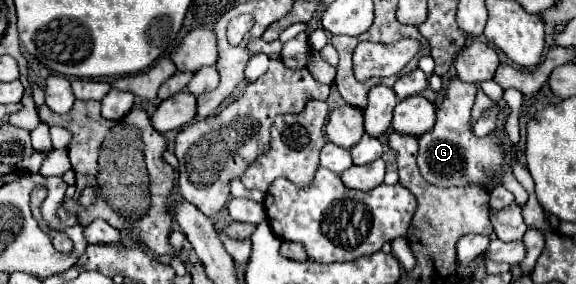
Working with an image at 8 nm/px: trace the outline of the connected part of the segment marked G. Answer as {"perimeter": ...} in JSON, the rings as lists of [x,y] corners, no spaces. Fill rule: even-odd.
{"perimeter":[[[452,78],[446,88],[446,98],[436,110],[436,126],[428,134],[420,136],[418,166],[422,176],[438,186],[464,186],[464,184],[490,184],[496,170],[504,166],[504,154],[500,140],[494,134],[476,138],[470,128],[470,112],[476,100],[476,84],[466,84],[460,78]]]}

